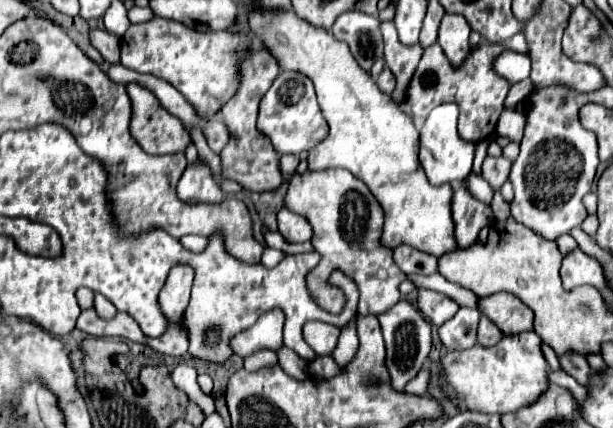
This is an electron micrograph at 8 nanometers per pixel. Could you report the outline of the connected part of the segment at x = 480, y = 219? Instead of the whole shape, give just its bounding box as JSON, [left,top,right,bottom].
[453,185,493,249]

